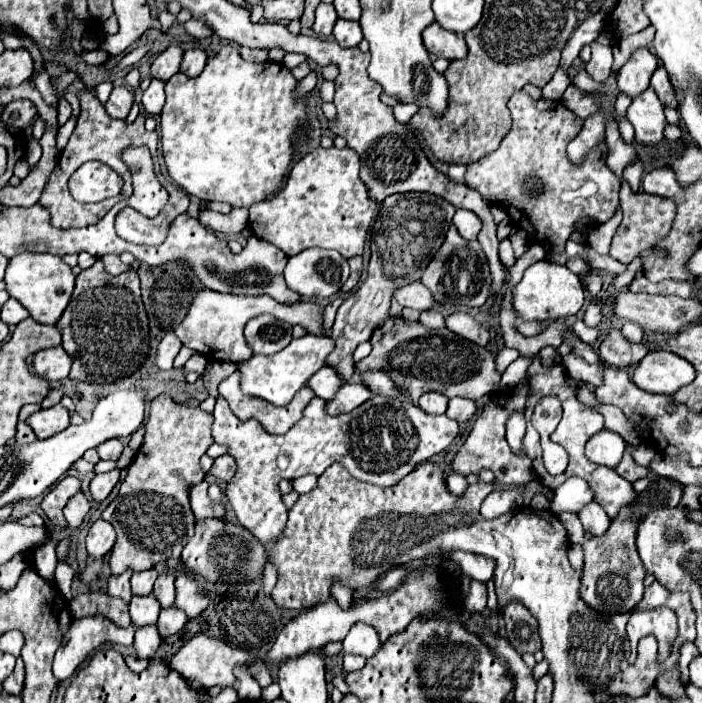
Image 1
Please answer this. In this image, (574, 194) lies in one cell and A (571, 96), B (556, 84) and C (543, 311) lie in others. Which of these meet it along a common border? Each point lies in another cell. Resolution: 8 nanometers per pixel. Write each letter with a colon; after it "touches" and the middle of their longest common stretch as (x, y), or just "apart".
A: touches (571, 110)
B: touches (551, 99)
C: touches (555, 261)

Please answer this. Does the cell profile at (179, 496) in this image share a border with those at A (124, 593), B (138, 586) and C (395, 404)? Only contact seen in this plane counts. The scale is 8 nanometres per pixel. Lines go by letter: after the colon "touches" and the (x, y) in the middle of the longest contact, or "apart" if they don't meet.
A: touches (123, 571)
B: touches (143, 570)
C: touches (211, 427)

